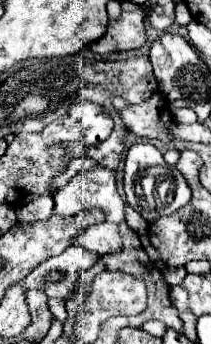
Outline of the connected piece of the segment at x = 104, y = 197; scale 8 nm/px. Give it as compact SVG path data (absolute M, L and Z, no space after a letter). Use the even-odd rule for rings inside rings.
M98 167L94 171L82 171L70 179L70 183L56 191L54 213L62 217L72 217L82 209L102 209L106 221L120 223L124 215L124 199L116 191L114 171Z

